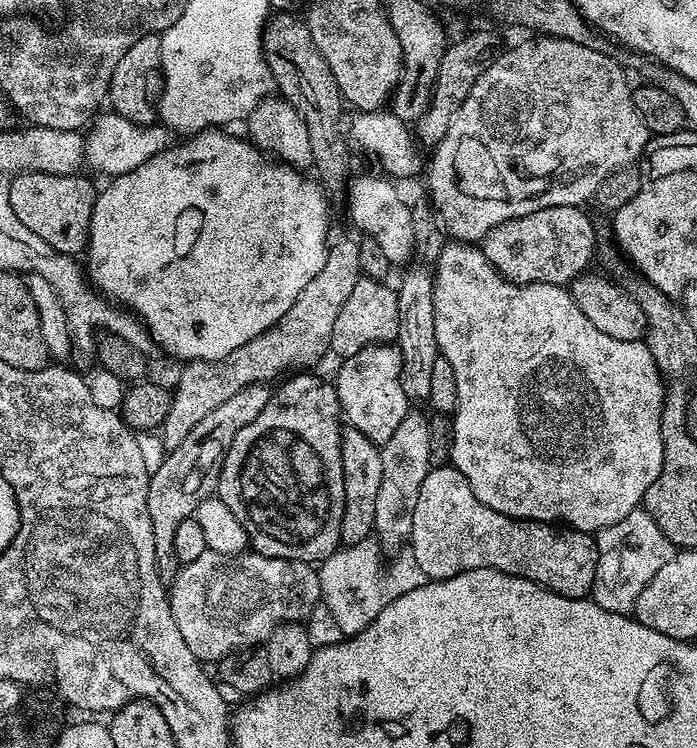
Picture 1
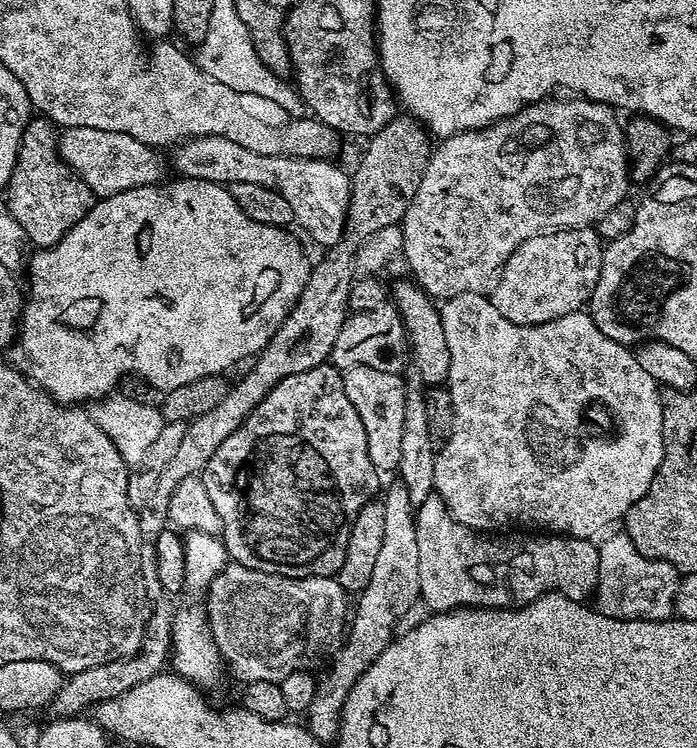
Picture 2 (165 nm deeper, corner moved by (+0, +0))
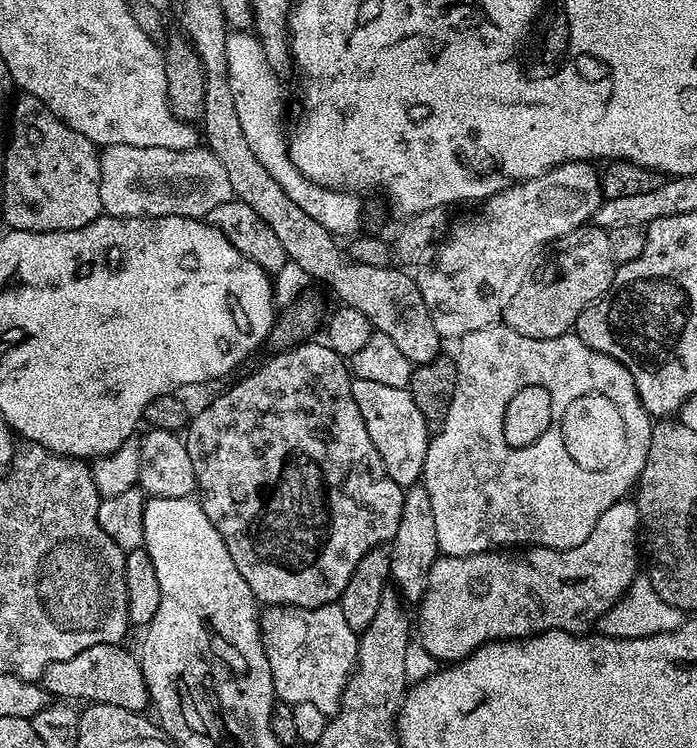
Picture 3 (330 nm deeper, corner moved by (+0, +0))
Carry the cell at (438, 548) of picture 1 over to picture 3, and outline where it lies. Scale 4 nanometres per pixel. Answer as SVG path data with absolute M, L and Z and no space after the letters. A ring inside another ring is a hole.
M625 498L619 500L614 506L610 506L610 510L606 510L606 514L602 514L602 518L598 518L598 526L590 534L590 538L586 538L586 542L582 542L582 546L574 546L565 552L553 548L528 546L523 550L489 550L473 556L441 555L434 562L434 566L430 566L428 588L424 591L424 597L420 599L418 605L418 611L420 611L420 644L434 659L444 660L440 662L455 662L465 660L471 652L478 650L484 644L489 644L491 640L519 640L525 636L539 636L540 633L550 630L562 630L563 632L575 632L577 634L587 633L602 618L602 614L606 614L606 610L610 610L618 603L624 596L624 591L630 586L630 582L634 582L634 578L638 575L639 568L636 567L639 564L641 567L642 552L641 549L640 552L636 549L636 539L639 541L641 536L640 511L636 509L635 503L631 499Z

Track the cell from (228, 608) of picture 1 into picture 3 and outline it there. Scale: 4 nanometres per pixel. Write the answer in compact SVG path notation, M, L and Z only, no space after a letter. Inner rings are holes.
M339 603L317 608L294 608L291 606L268 606L260 612L260 641L266 650L266 662L270 662L272 681L277 701L291 706L310 703L318 706L328 718L336 715L344 687L353 674L358 658L360 641L358 633L346 622Z

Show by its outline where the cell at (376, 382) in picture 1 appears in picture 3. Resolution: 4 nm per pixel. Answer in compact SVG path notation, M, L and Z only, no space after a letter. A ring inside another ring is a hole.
M353 379L352 393L354 402L358 402L362 422L366 422L366 434L370 434L370 442L374 442L374 450L378 450L382 458L382 466L386 466L386 474L390 474L402 489L419 485L424 475L430 426L426 418L422 418L422 410L414 406L414 398L407 388Z

